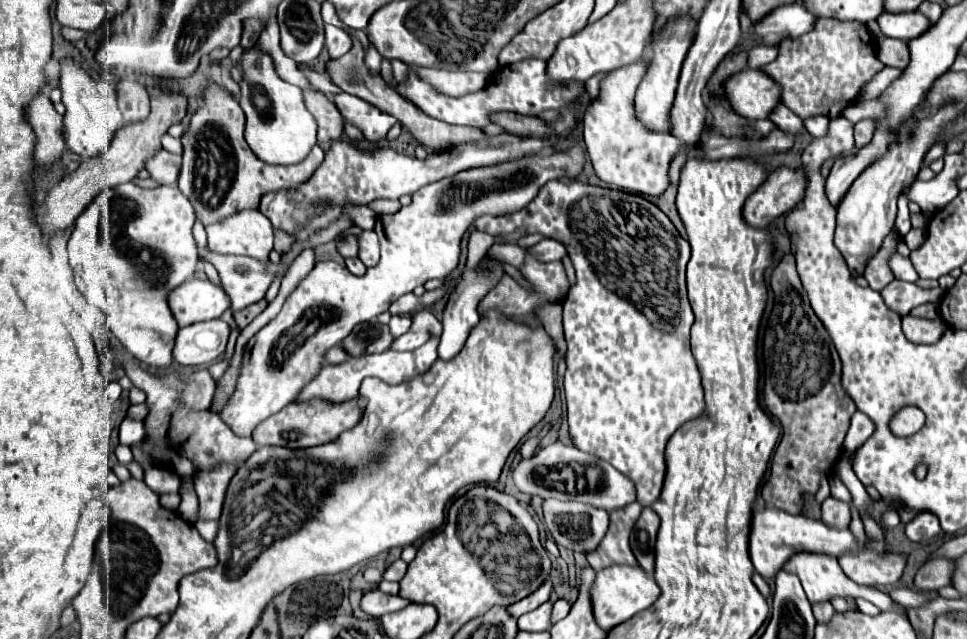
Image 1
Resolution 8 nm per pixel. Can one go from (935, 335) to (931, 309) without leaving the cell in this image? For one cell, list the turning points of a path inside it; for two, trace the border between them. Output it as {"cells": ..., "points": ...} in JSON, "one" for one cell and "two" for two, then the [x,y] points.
{"cells":"two","points":[[909,314],[913,315],[914,317],[923,317],[924,319],[937,319],[937,317],[940,316]]}

